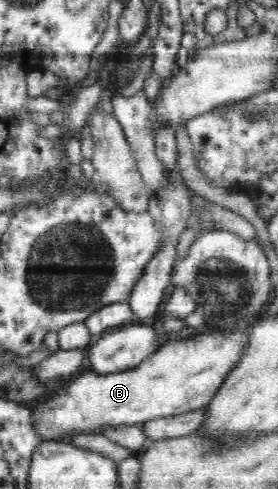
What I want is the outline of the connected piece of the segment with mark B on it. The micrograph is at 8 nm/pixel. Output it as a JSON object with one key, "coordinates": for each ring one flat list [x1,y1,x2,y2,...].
{"coordinates":[[239,328,232,333,184,332,169,337,153,355,132,369,104,375,92,371,86,371,85,374,80,373,64,392,41,400,40,405,33,412,32,426,36,428,36,434,40,434,41,440,69,442,69,437,76,434,103,434,101,431,106,426,139,426,142,423,148,423,150,419,164,419,170,415,184,415,190,411,205,409,233,367,240,361,248,343,248,333,243,333]]}

